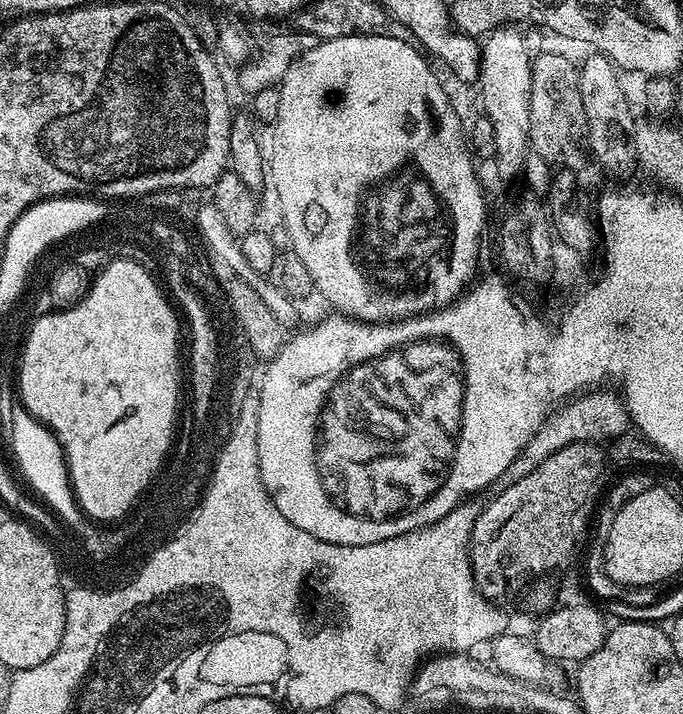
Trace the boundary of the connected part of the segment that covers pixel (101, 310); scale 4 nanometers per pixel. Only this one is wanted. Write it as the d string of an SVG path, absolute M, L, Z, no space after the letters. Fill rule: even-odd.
M133 263L120 264L110 267L105 275L105 282L96 282L87 303L77 312L68 312L51 321L43 321L33 331L32 344L28 343L28 352L24 355L24 381L28 386L40 384L40 388L26 391L22 398L28 407L34 410L34 416L40 424L50 426L58 439L68 444L68 456L73 460L72 470L76 473L76 488L80 488L80 496L90 512L107 516L117 516L128 500L136 496L136 488L141 488L144 480L148 480L148 472L156 469L156 460L160 460L160 452L164 452L164 444L168 444L168 428L172 428L172 400L176 400L176 376L182 370L180 364L180 348L176 345L176 324L168 317L168 308L159 301L160 296L154 294L150 281L139 273Z

